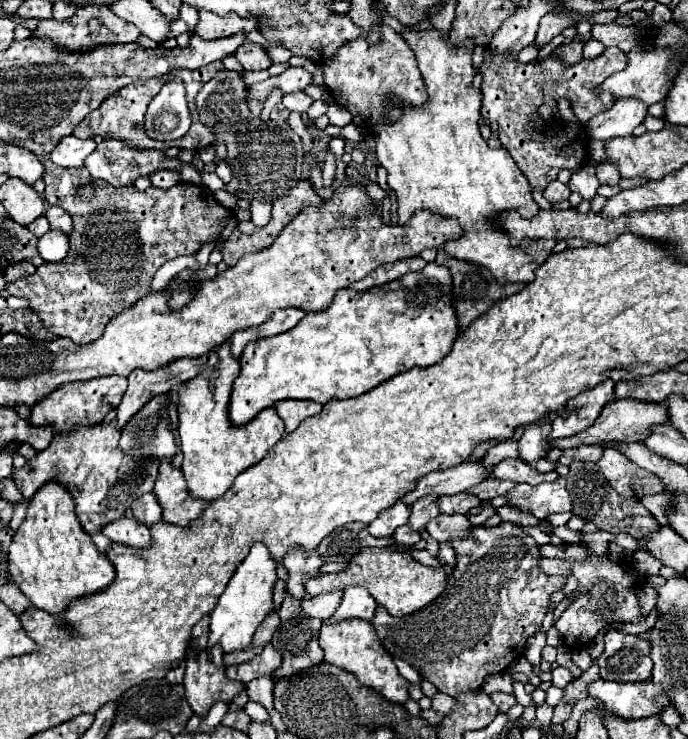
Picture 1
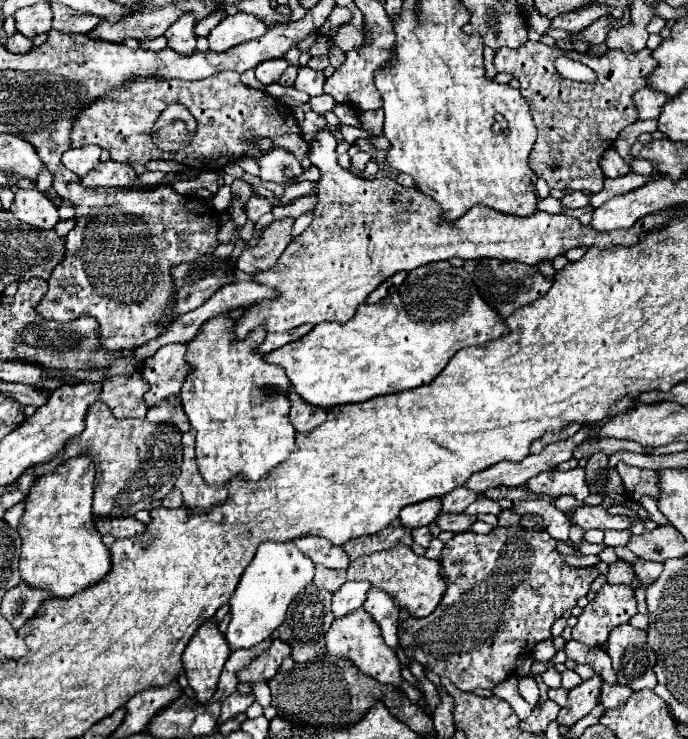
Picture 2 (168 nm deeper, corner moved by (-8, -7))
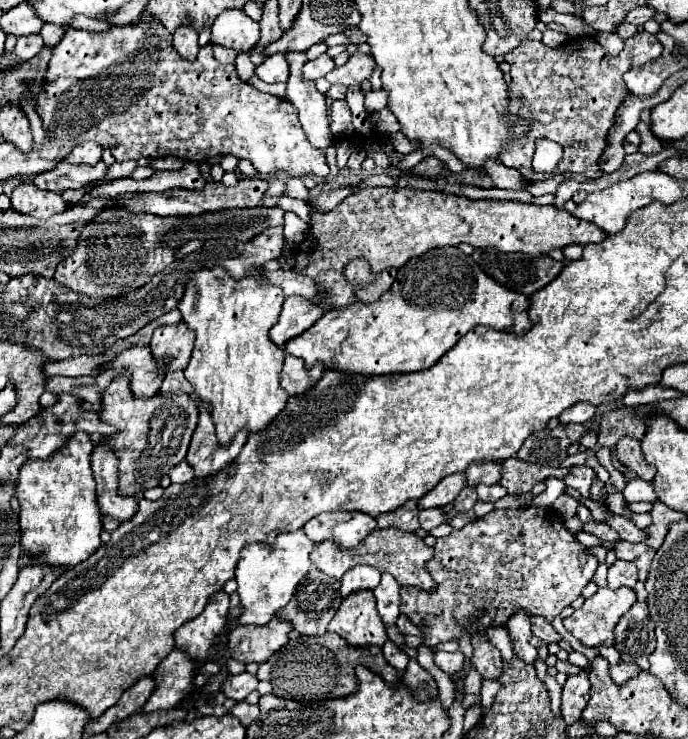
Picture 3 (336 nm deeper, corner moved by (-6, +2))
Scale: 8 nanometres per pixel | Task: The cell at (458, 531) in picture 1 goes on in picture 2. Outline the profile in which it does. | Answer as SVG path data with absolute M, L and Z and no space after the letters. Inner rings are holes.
M440 513L436 519L436 523L442 531L452 531L452 533L466 531L474 521L476 521L476 517L466 515L466 513Z

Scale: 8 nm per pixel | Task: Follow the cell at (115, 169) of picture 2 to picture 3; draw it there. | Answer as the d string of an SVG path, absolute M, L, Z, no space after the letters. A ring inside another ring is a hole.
M100 160L94 166L62 162L62 164L58 164L58 168L44 172L44 174L38 174L34 178L34 184L38 188L50 190L50 192L64 192L64 190L84 188L84 186L104 178L106 172L108 172L108 164L104 160Z

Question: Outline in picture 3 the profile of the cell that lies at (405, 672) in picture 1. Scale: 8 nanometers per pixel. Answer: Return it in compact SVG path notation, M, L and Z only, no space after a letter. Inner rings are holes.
M382 574L380 584L374 588L374 596L378 602L378 614L384 624L394 624L400 616L398 604L400 604L400 586L390 574Z

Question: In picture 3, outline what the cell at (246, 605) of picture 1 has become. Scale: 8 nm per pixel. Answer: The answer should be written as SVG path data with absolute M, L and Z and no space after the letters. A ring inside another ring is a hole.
M302 530L278 534L272 544L254 542L242 548L240 562L236 566L236 582L240 594L242 614L238 616L238 624L242 626L264 626L268 624L280 608L290 600L298 582L310 572L310 552L314 544L306 538Z

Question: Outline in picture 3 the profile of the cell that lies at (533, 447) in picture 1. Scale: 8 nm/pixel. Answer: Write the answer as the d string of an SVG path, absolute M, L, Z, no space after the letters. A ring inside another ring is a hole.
M578 402L574 406L570 406L566 412L562 412L560 418L560 426L566 426L566 424L584 424L588 422L592 416L594 416L596 408L592 404L584 404L584 402Z

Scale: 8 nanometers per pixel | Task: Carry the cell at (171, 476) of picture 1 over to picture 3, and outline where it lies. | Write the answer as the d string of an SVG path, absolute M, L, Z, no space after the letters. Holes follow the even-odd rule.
M202 404L198 426L194 430L194 436L186 454L186 462L194 468L194 476L206 478L226 470L240 454L246 442L246 436L248 436L246 432L238 432L238 436L230 442L230 446L218 448L218 440L214 436L214 424L210 420L206 404Z

